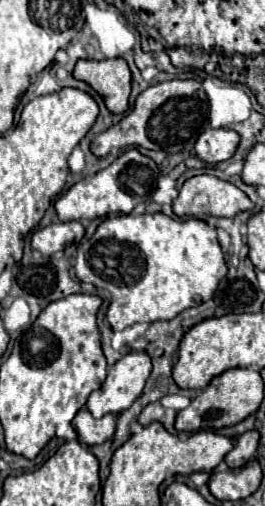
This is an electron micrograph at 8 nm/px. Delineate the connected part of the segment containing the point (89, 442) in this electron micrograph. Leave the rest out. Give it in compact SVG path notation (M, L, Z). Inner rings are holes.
M81 409L73 419L73 427L79 435L79 441L85 447L93 447L105 443L115 433L115 419L113 415L103 415L101 419L95 419L93 415L89 415L87 409Z

